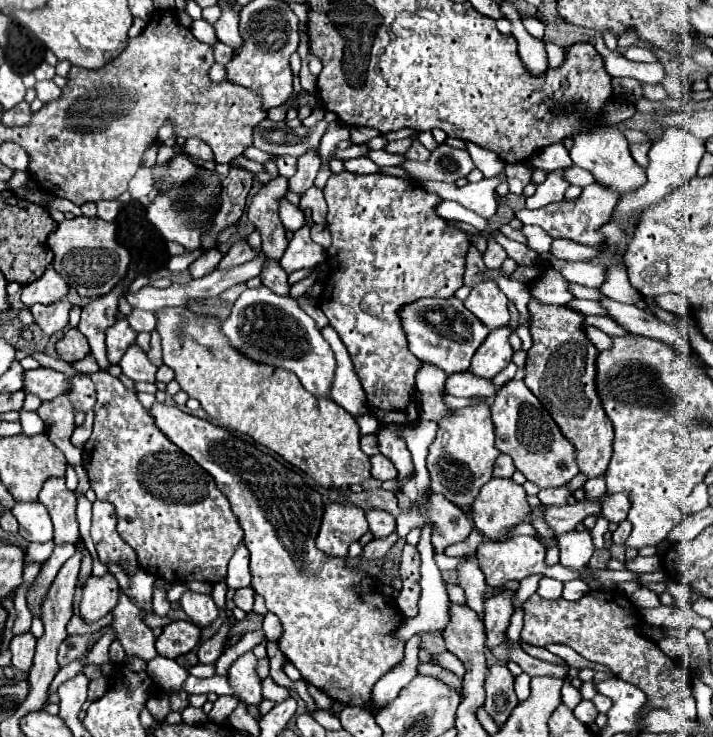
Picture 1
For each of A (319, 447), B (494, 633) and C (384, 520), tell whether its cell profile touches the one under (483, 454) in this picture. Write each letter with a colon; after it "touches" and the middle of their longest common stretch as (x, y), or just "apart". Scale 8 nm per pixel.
A: apart
B: apart
C: apart

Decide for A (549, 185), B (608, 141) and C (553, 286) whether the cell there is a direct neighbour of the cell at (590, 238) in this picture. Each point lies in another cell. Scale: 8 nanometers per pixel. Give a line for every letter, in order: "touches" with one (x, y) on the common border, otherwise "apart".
A: touches (543, 205)
B: touches (608, 187)
C: apart

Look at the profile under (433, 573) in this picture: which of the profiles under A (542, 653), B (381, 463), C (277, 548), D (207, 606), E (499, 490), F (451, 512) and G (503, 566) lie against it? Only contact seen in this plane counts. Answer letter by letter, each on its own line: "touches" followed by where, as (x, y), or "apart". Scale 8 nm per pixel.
A: apart
B: apart
C: touches (395, 632)
D: apart
E: apart
F: touches (431, 534)
G: apart

